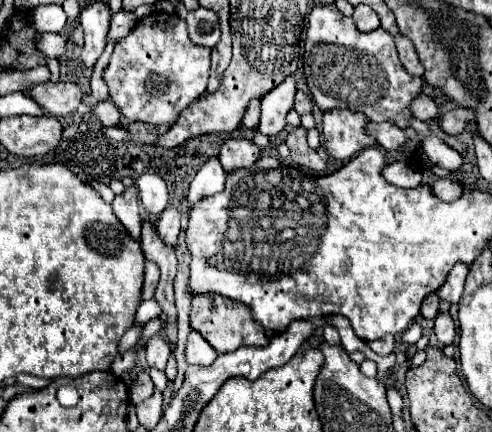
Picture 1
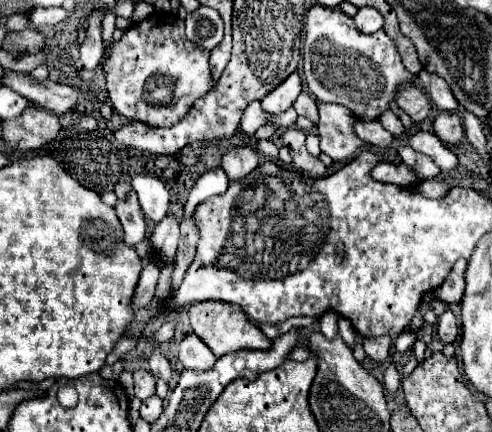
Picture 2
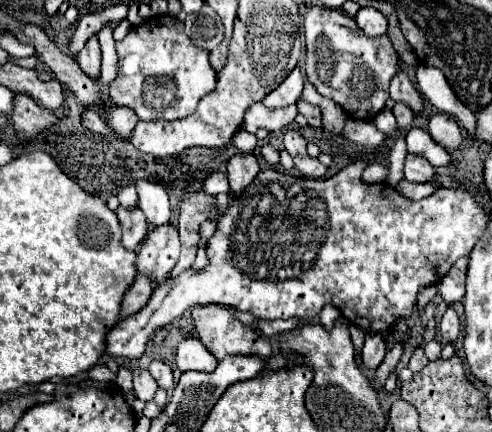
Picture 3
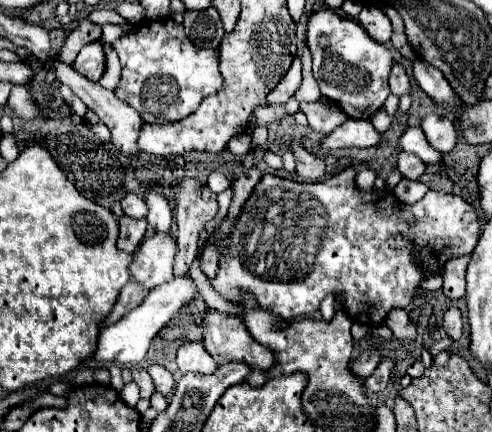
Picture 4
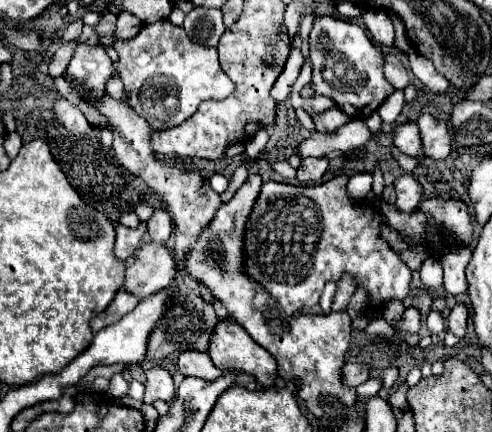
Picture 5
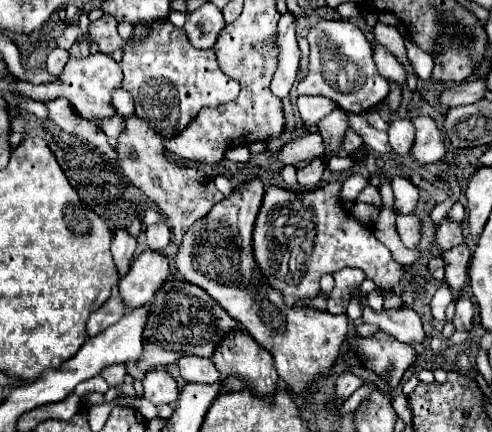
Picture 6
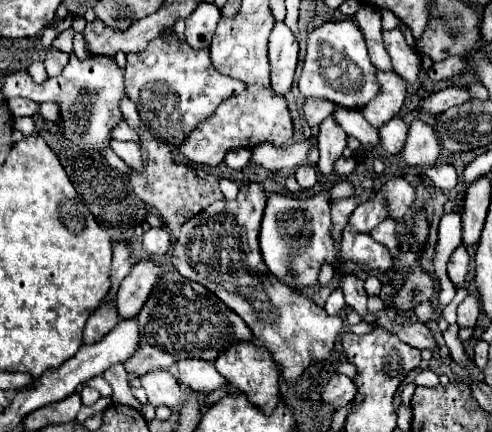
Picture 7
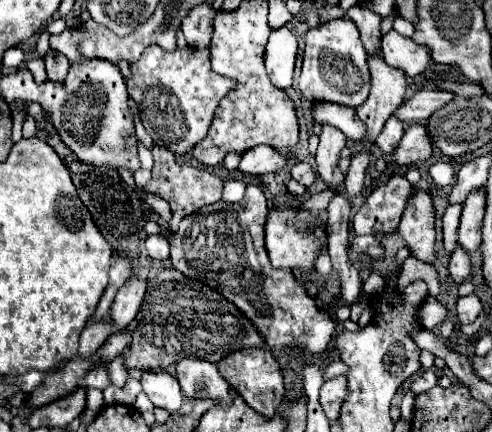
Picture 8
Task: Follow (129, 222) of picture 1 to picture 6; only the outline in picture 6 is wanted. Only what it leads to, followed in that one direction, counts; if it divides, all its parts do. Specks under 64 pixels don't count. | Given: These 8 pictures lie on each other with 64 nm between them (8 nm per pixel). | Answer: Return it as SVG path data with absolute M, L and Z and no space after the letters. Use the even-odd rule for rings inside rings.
M118 230L114 234L114 242L112 242L112 256L114 256L114 264L118 268L118 276L122 278L124 272L128 272L130 268L130 262L136 254L136 248L138 248L138 238L130 236L128 232L124 230Z

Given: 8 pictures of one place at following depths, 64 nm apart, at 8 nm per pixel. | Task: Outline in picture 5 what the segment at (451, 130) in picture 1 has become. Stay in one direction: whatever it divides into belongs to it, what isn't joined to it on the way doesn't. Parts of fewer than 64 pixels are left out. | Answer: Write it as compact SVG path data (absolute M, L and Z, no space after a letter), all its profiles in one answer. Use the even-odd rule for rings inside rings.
M422 114L416 120L416 124L420 128L424 156L432 158L432 160L444 160L452 148L452 138L450 138L448 126L430 114Z

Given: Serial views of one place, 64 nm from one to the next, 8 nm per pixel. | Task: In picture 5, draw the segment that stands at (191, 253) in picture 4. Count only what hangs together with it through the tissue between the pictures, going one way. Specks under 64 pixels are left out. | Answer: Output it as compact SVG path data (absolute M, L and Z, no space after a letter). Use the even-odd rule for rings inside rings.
M106 96L102 100L102 106L98 108L98 112L102 112L112 128L112 136L114 136L114 152L116 152L116 160L138 180L146 182L146 186L158 194L160 202L164 204L164 208L170 212L172 222L174 222L174 248L176 248L176 262L182 264L182 256L186 254L186 250L196 242L196 236L210 224L212 216L216 214L216 208L222 204L220 194L214 192L210 188L210 182L194 170L180 170L180 168L172 168L172 166L164 166L152 152L152 128L148 126L148 122L138 116L130 106L124 106L122 102Z

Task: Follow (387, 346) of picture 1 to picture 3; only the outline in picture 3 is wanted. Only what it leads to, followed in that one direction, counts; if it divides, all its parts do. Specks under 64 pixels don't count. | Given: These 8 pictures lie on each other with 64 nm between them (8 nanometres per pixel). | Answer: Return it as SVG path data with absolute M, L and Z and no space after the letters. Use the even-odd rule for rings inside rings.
M368 332L364 348L360 352L364 368L368 368L368 370L378 368L378 364L384 360L384 354L386 354L386 342L384 342L384 338L378 336L376 332Z

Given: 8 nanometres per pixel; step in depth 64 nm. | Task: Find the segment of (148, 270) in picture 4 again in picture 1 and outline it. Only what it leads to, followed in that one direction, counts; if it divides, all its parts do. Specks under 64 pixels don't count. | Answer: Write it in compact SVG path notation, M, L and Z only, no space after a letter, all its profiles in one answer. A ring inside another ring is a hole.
M174 208L164 210L162 216L160 216L158 222L156 222L156 230L158 230L160 240L164 240L164 244L176 246L178 234L180 234L180 230L182 230L182 226L180 226L180 212L174 210Z

